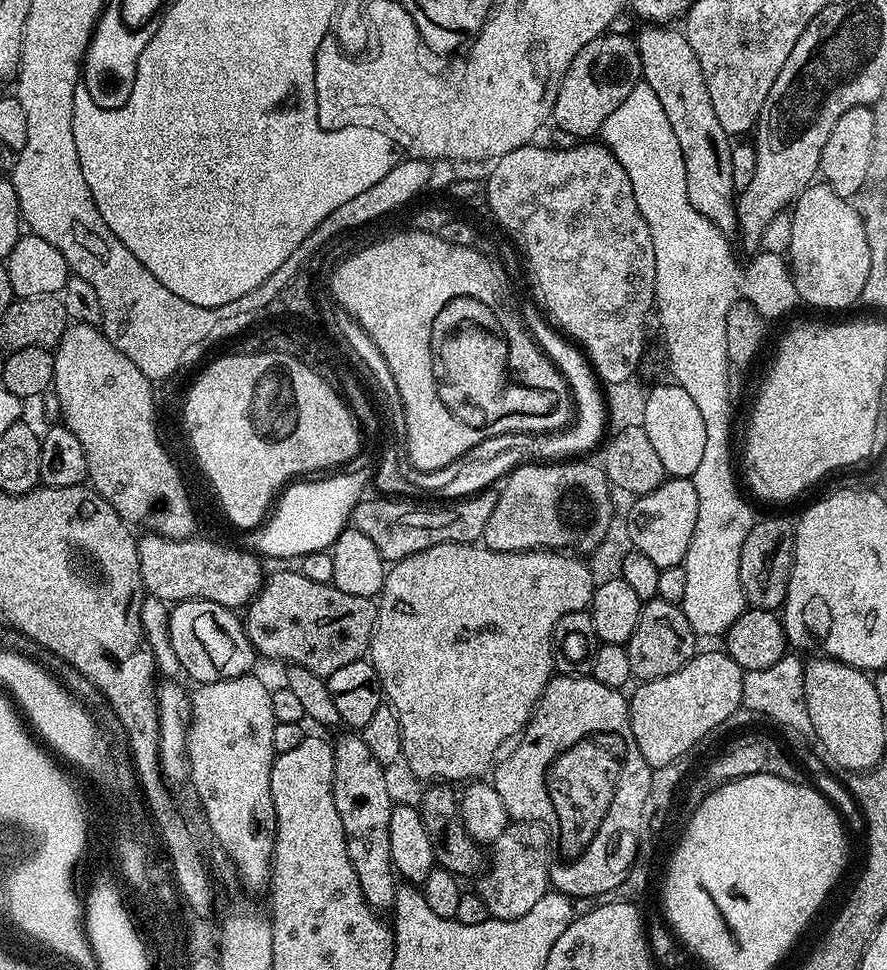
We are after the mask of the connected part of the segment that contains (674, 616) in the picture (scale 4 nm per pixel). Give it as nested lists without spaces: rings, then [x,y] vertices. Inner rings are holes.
[[[662,599],[643,601],[638,614],[638,626],[626,645],[630,658],[630,670],[637,681],[643,682],[654,678],[666,678],[674,670],[682,670],[698,651],[698,637],[690,626],[683,607]]]

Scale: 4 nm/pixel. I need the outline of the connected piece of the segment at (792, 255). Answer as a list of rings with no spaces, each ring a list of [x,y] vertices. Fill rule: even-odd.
[[[823,182],[813,183],[794,202],[790,212],[793,230],[786,253],[794,286],[799,299],[816,308],[848,308],[864,295],[866,278],[870,274],[870,246],[866,242],[866,230],[859,207],[852,200],[844,200]]]

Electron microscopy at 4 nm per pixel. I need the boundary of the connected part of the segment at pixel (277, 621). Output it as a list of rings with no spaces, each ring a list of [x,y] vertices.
[[[292,570],[271,573],[260,593],[247,604],[242,619],[253,648],[263,659],[285,660],[285,665],[297,664],[327,678],[341,666],[365,659],[377,615],[375,599],[346,594],[333,583],[310,582],[299,570]]]

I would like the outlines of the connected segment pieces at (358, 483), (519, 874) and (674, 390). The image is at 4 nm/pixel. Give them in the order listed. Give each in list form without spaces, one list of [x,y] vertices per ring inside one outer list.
[[[343,472],[289,483],[281,491],[264,523],[251,533],[251,551],[264,558],[295,559],[311,552],[331,549],[338,534],[349,527],[354,506],[365,495],[364,487],[370,484],[369,473],[367,476],[364,472]]]
[[[532,821],[510,822],[506,830],[493,841],[492,848],[495,849],[492,860],[490,862],[489,859],[485,872],[477,877],[474,890],[486,902],[486,908],[493,919],[510,921],[522,917],[534,908],[550,886],[548,874],[552,842],[549,831]]]
[[[674,382],[660,384],[649,391],[645,398],[645,422],[643,425],[650,446],[658,453],[665,473],[672,478],[690,478],[702,463],[702,453],[706,447],[706,426],[702,414],[690,394]]]

